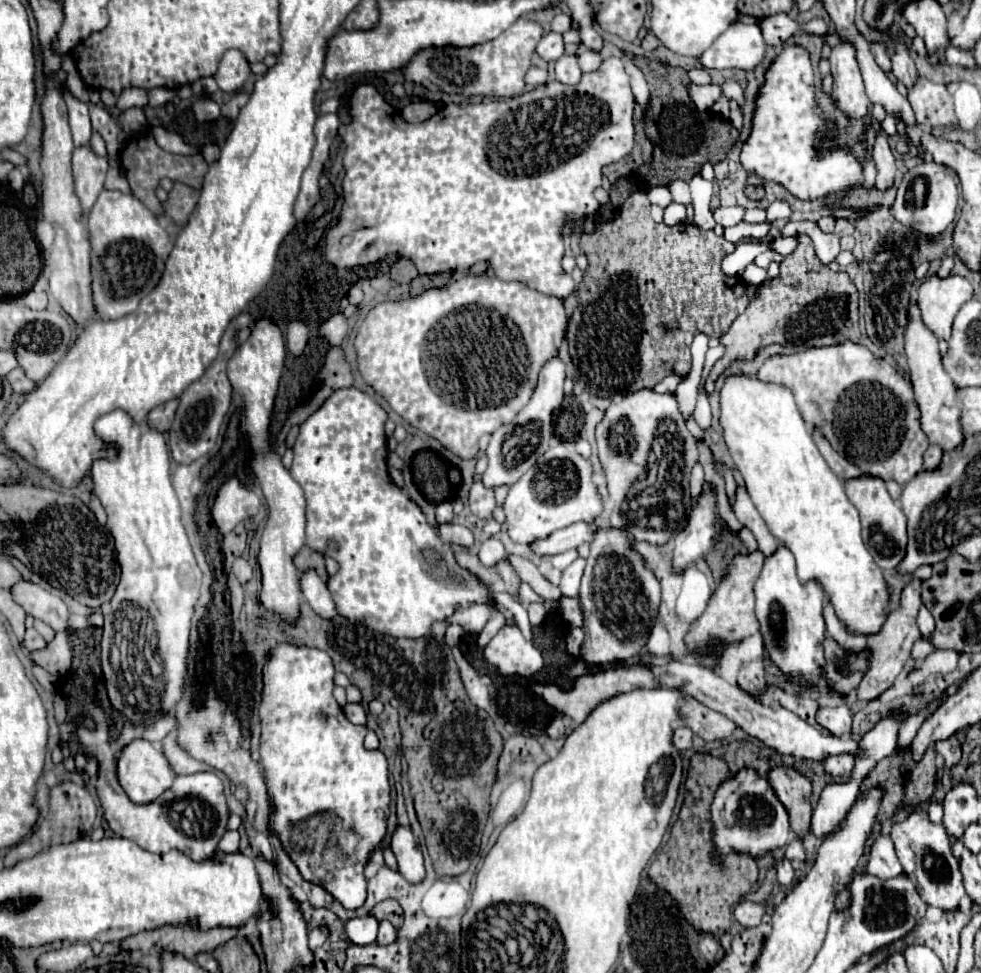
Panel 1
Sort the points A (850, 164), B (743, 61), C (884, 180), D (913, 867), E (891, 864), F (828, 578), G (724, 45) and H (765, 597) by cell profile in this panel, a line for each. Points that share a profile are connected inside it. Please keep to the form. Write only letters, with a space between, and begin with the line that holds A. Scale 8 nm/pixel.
A
B G
C
D
E
F
H

